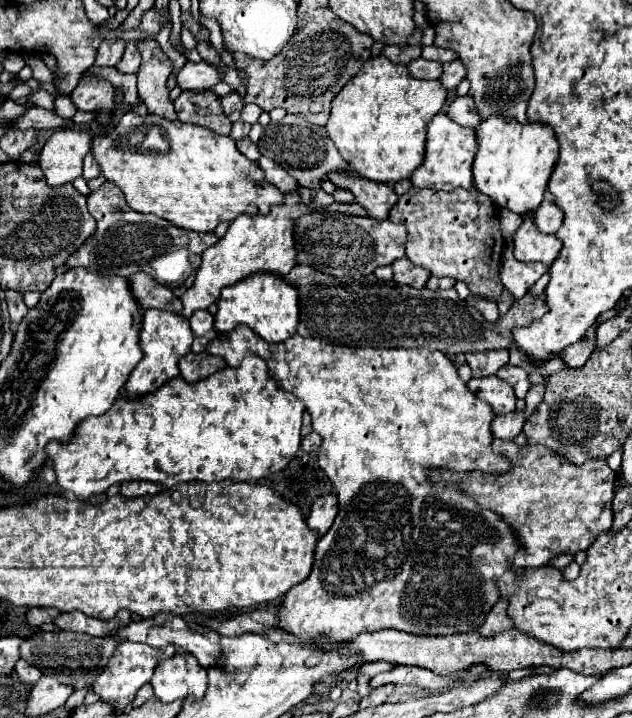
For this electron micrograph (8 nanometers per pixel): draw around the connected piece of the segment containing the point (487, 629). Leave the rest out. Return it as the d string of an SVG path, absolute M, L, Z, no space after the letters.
M498 600L496 606L492 606L492 610L488 612L486 620L478 626L478 634L480 636L496 636L498 632L504 632L510 628L512 628L512 620L506 614L506 602Z

